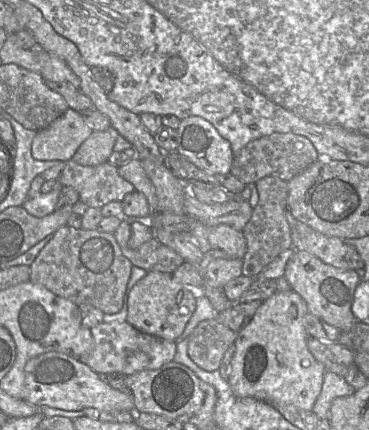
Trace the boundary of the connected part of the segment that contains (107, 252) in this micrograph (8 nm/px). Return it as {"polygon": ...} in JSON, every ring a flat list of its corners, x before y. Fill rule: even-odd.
{"polygon":[[64,225,52,234,51,239,30,265,30,281,43,285,54,294,67,298,78,306,88,304,100,309,104,314,114,314,122,308,132,267,133,264,123,255,113,233]]}

